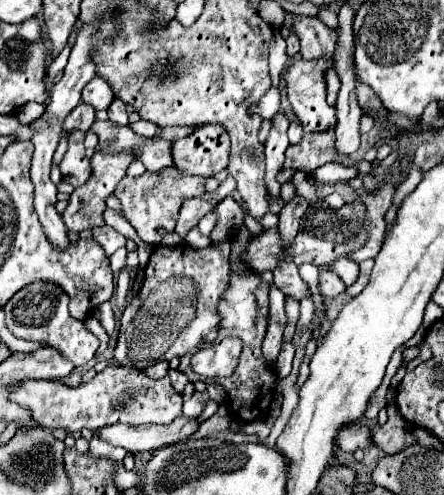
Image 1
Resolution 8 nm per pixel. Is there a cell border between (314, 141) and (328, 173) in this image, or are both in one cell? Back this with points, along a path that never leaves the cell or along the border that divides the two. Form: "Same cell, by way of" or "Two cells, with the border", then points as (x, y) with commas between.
Two cells, with the border (309, 175), (317, 168), (331, 162), (337, 162), (339, 164), (342, 164), (344, 167), (356, 167)

